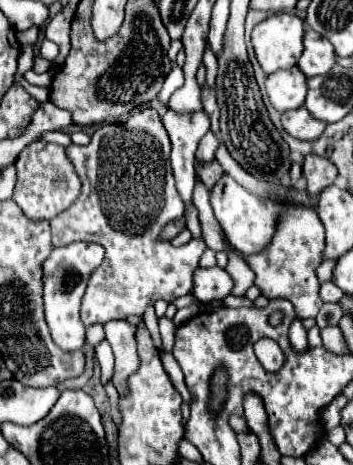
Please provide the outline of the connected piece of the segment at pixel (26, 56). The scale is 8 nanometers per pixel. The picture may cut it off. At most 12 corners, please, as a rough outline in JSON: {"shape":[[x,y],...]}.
{"shape":[[20,47],[16,75],[32,69],[34,49]]}

